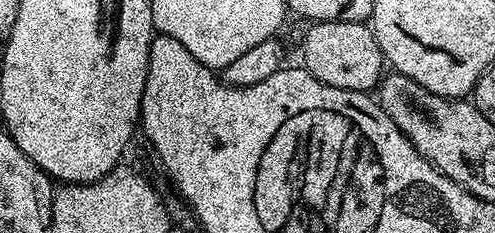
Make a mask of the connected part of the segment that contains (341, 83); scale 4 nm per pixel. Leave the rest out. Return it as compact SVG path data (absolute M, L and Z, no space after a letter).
M318 21L308 27L310 29L305 33L301 53L305 56L303 68L312 77L340 89L350 89L360 93L376 90L387 62L372 28L366 22Z

